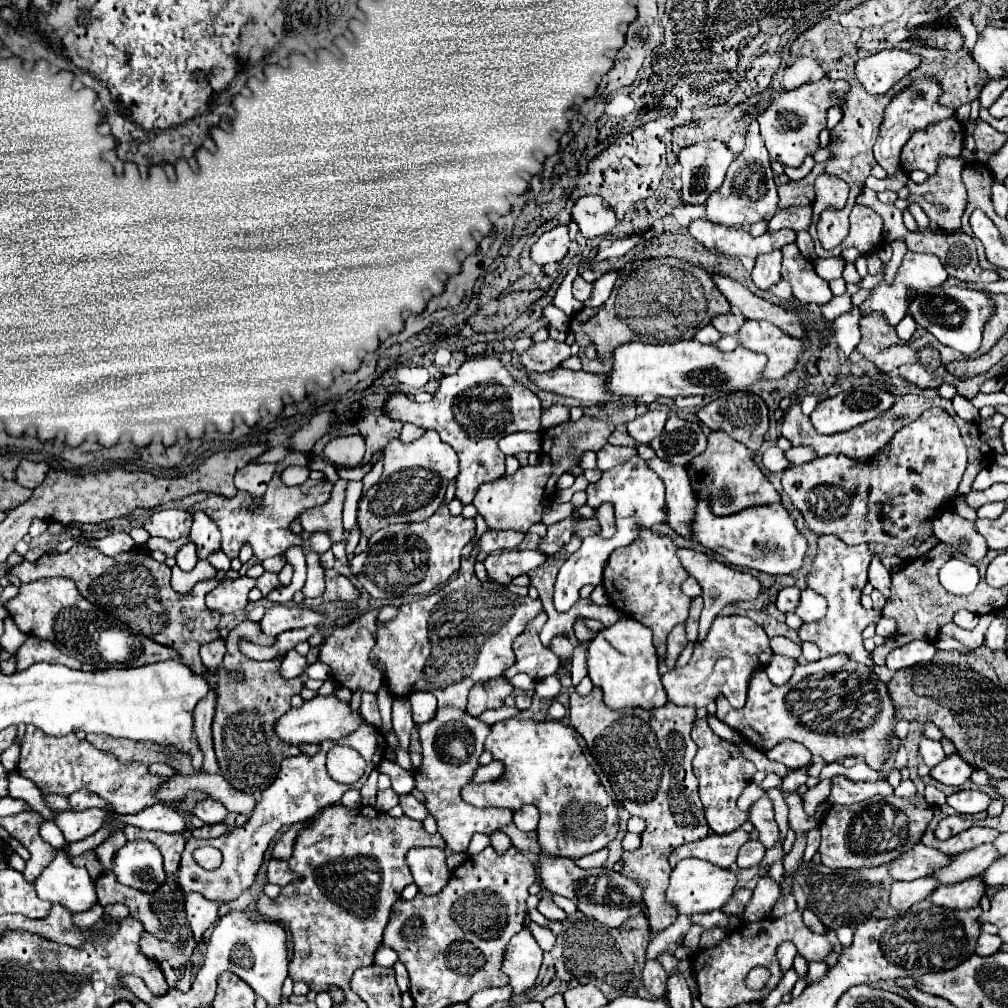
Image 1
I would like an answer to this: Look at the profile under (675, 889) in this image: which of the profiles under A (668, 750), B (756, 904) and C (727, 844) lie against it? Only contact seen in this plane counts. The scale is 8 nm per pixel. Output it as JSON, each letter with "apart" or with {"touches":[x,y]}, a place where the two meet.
{"A":{"touches":[665,895]},"B":"apart","C":{"touches":[705,860]}}

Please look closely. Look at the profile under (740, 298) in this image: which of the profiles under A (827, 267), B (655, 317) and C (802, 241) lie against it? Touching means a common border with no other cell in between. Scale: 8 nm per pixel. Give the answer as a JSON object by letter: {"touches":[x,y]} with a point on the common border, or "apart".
{"A":"apart","B":{"touches":[722,294]},"C":"apart"}

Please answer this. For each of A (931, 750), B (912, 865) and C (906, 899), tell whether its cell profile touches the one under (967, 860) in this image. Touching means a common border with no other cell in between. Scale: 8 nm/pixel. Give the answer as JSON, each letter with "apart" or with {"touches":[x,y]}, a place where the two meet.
{"A":"apart","B":{"touches":[940,866]},"C":{"touches":[934,880]}}

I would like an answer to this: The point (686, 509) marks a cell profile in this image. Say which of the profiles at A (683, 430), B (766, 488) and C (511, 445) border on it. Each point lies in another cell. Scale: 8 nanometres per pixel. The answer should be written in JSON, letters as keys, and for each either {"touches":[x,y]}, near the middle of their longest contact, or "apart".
{"A":{"touches":[669,461]},"B":{"touches":[689,481]},"C":"apart"}

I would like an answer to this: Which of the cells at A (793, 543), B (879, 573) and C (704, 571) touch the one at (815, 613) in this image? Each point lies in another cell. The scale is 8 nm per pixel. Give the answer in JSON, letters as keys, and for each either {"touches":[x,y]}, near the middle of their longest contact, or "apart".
{"A":"apart","B":"apart","C":"apart"}

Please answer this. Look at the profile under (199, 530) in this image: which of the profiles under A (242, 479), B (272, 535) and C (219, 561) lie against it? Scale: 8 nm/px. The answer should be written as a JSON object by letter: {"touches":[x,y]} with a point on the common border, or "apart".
{"A":"apart","B":{"touches":[214,523]},"C":{"touches":[212,551]}}

